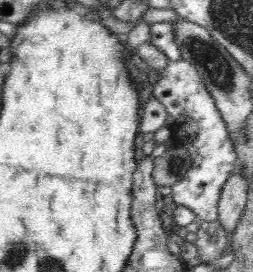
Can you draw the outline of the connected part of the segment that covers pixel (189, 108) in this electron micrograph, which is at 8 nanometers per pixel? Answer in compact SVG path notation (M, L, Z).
M182 58L176 61L168 60L166 68L160 74L160 80L153 88L153 96L167 108L173 146L183 146L191 158L186 178L172 186L169 201L190 208L200 221L218 220L217 206L222 186L236 170L237 152L213 96L199 73Z

